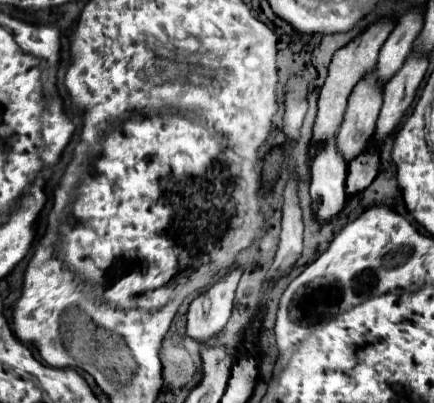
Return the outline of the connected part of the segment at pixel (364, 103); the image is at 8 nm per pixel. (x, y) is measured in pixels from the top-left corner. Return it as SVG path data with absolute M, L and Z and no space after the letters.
M368 74L352 90L350 100L348 100L348 108L346 108L346 114L344 114L344 122L342 122L342 126L340 126L338 134L336 134L336 148L338 148L340 156L344 158L344 162L352 162L354 156L358 156L358 154L362 154L366 150L368 140L370 140L372 132L374 132L374 124L376 124L380 106L382 106L382 88L376 84L376 76Z

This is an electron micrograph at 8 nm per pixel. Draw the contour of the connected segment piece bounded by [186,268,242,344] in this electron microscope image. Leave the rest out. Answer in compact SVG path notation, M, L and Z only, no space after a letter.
M242 270L226 272L214 286L198 294L188 310L188 330L186 334L200 342L208 344L214 340L224 326L228 324L234 308L234 290L242 276Z

